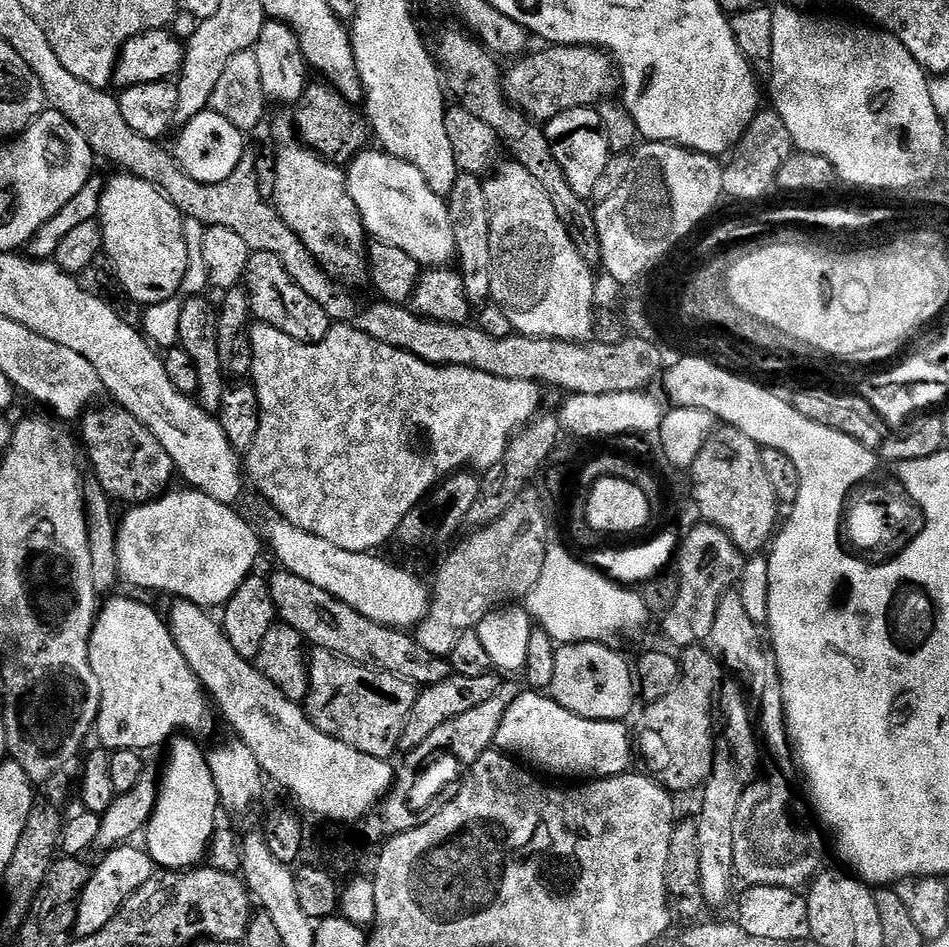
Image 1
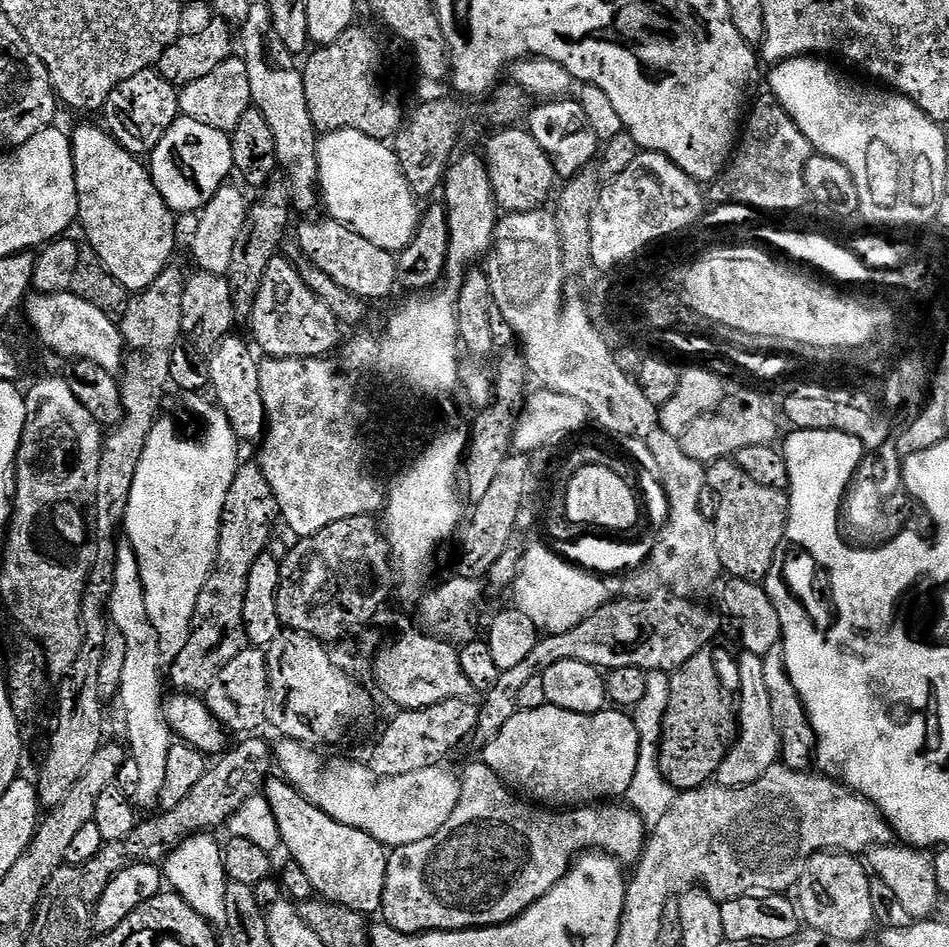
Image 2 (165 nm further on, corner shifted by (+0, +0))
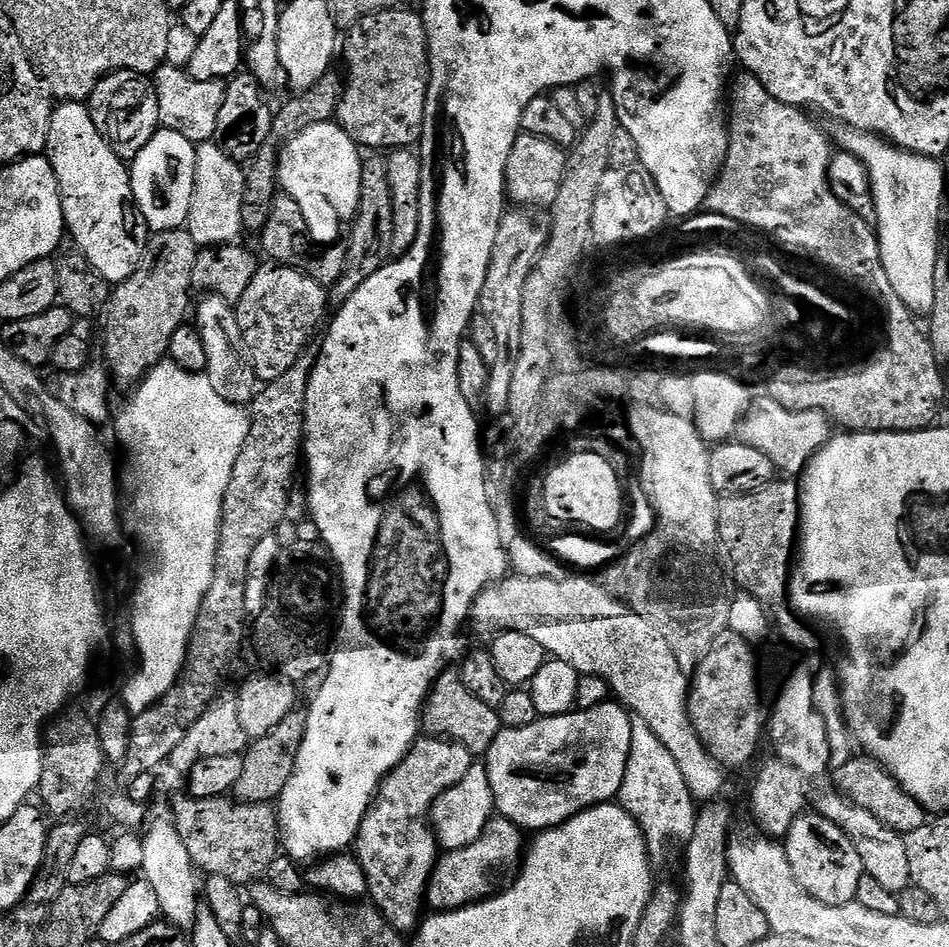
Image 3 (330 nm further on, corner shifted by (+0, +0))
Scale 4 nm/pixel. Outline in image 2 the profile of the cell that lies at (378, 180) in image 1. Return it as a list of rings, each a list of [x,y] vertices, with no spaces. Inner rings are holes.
[[[358,130],[323,133],[316,142],[316,169],[320,175],[318,192],[331,219],[354,229],[362,234],[362,238],[374,242],[374,246],[382,246],[382,250],[393,254],[399,254],[412,241],[420,224],[422,208],[416,205],[419,204],[418,197],[406,182],[395,151],[385,141],[370,138]]]

